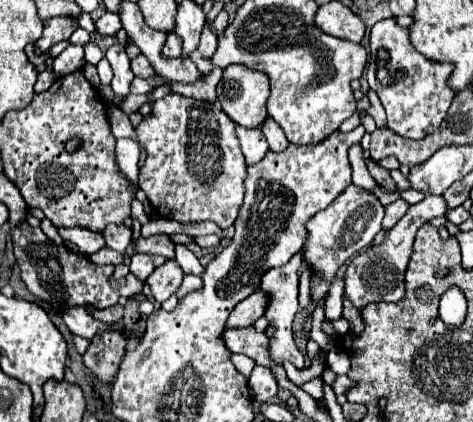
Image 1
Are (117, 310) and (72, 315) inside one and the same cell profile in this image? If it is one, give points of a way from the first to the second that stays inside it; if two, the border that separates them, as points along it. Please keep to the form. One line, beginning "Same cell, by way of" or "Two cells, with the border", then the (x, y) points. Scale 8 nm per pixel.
Two cells, with the border (85, 307), (90, 316), (100, 320), (100, 322), (104, 322), (104, 324), (113, 326)

